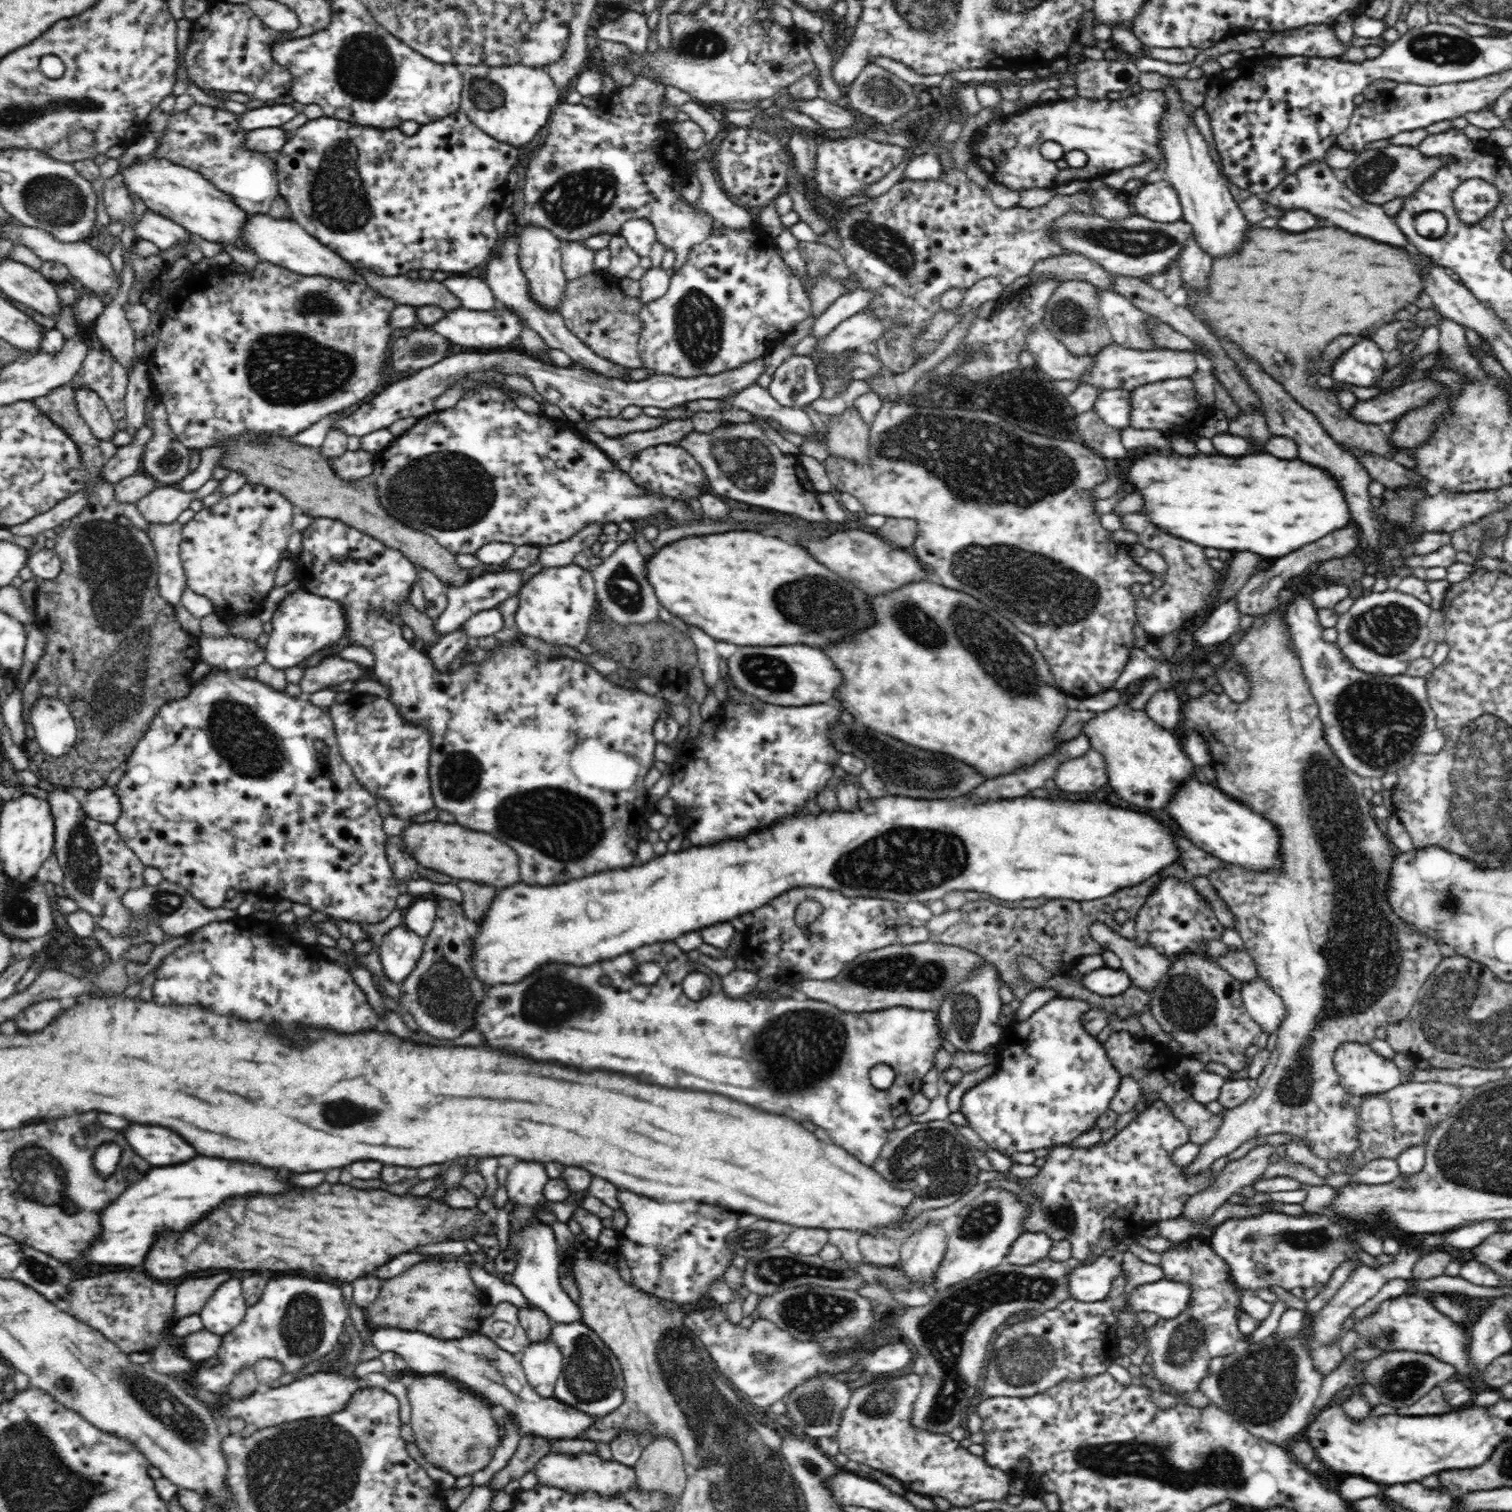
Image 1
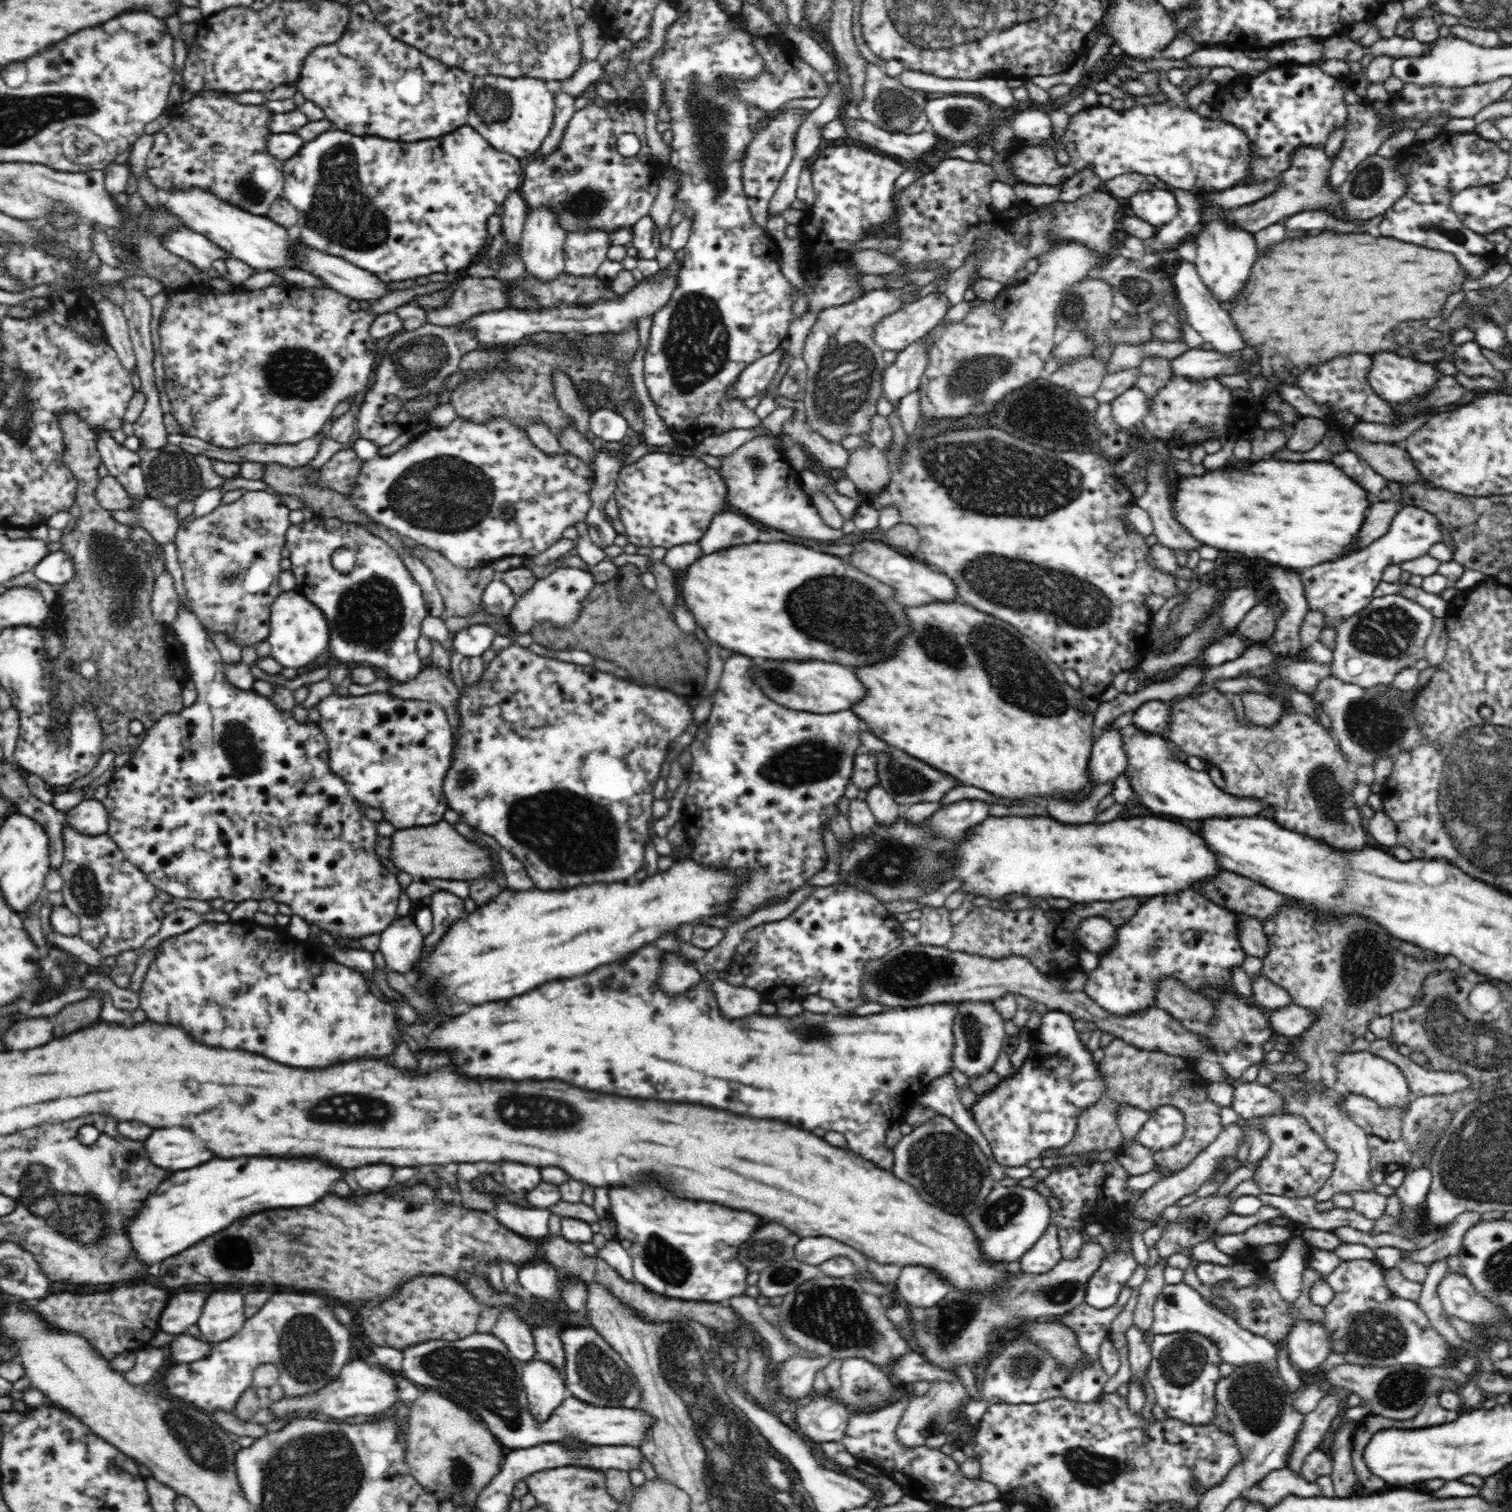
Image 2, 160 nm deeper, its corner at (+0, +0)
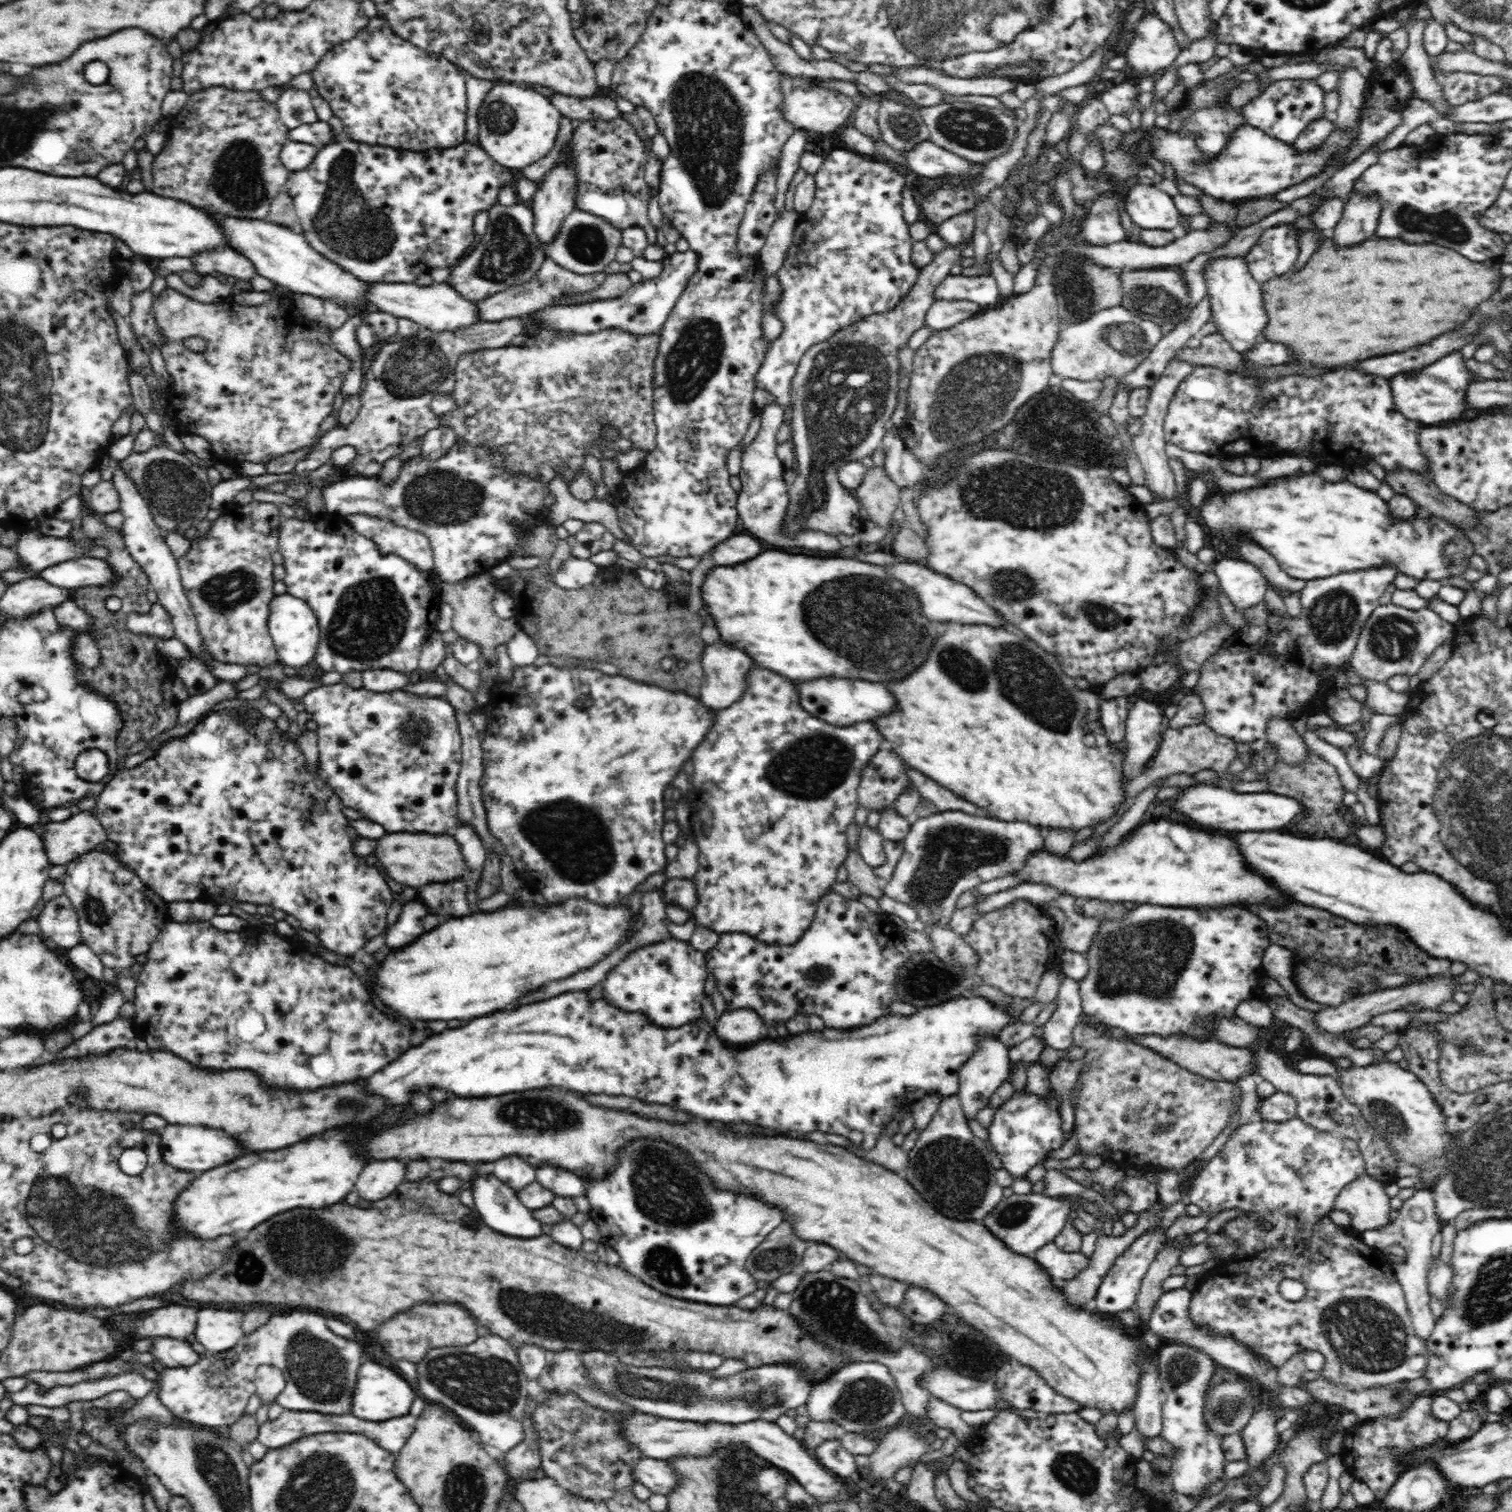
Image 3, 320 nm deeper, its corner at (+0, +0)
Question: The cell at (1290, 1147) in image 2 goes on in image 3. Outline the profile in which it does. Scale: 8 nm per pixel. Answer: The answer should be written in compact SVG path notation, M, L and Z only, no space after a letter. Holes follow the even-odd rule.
M1298 1116L1288 1119L1288 1122L1255 1120L1240 1125L1238 1129L1235 1128L1224 1147L1198 1172L1191 1185L1190 1194L1188 1194L1190 1203L1198 1206L1202 1212L1210 1213L1210 1219L1224 1212L1224 1210L1230 1209L1242 1211L1242 1214L1244 1214L1244 1216L1238 1216L1234 1220L1226 1221L1226 1224L1223 1224L1221 1228L1228 1238L1232 1238L1238 1244L1236 1253L1221 1259L1218 1265L1200 1275L1195 1283L1190 1285L1192 1298L1189 1304L1189 1317L1193 1324L1209 1328L1213 1334L1219 1334L1219 1336L1231 1336L1240 1344L1243 1342L1249 1350L1267 1360L1276 1369L1280 1368L1292 1354L1296 1354L1300 1350L1321 1352L1325 1356L1325 1365L1320 1371L1321 1377L1334 1384L1340 1384L1352 1392L1360 1392L1360 1390L1374 1388L1374 1386L1386 1386L1386 1384L1392 1384L1392 1382L1413 1381L1423 1377L1428 1366L1429 1350L1426 1340L1422 1340L1415 1333L1404 1291L1395 1278L1393 1263L1388 1261L1384 1255L1384 1250L1368 1246L1361 1239L1359 1231L1341 1227L1331 1220L1331 1213L1335 1210L1335 1201L1336 1198L1339 1198L1340 1190L1365 1174L1365 1162L1361 1154L1360 1143L1338 1137L1336 1134L1318 1131L1316 1127L1300 1120ZM1258 1222L1270 1222L1272 1229L1264 1231L1262 1223ZM1285 1279L1292 1279L1303 1285L1305 1296L1301 1300L1289 1301L1281 1295L1278 1290L1282 1280ZM1236 1298L1245 1300L1244 1304L1238 1304Z

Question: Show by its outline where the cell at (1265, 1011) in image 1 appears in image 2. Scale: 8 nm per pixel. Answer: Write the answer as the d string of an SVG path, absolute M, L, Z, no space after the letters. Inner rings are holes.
M1288 1004L1280 1010L1267 1010L1266 1008L1263 1011L1276 1033L1295 1039L1304 1030L1308 1030L1308 1026L1312 1026L1312 1022L1316 1020L1316 1013L1312 1009L1294 1004Z

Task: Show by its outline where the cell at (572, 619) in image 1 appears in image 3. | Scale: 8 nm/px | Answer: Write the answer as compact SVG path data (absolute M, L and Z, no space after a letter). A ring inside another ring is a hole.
M570 554L552 579L565 589L576 589L592 583L599 571L599 567L590 559L577 558Z

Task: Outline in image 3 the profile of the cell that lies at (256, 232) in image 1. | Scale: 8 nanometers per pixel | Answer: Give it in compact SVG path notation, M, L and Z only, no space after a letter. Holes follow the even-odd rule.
M368 282L366 299L376 310L397 318L413 320L432 332L454 332L458 328L483 321L475 304L462 298L460 293L446 282L434 282L429 286L420 286L412 282Z

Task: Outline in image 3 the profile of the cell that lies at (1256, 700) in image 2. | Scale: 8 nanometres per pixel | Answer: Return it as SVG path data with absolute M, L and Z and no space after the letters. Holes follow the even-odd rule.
M1272 719L1267 731L1267 745L1277 750L1278 757L1290 766L1296 766L1308 758L1304 739L1286 719Z

